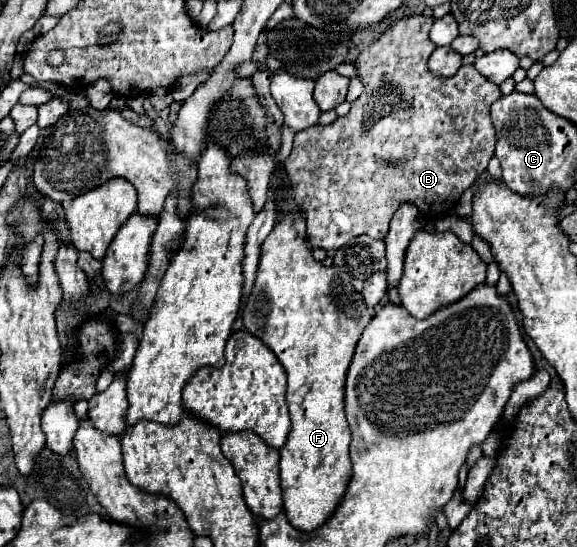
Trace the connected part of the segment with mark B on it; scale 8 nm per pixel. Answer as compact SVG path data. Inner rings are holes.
M409 16L409 18L403 18L399 20L397 24L393 24L391 28L387 28L387 32L375 40L373 44L369 44L355 60L355 66L357 66L357 78L363 82L365 90L363 94L351 102L351 110L345 118L337 118L333 124L329 126L311 126L303 132L297 132L295 134L295 142L293 142L293 152L291 156L283 162L291 182L293 182L293 190L295 190L295 198L301 200L301 206L307 214L307 236L309 236L309 242L313 248L323 248L323 250L339 250L341 246L345 246L351 238L355 236L361 236L361 234L367 234L371 238L385 238L387 236L387 230L389 230L389 222L395 214L395 210L401 206L401 204L413 204L419 208L419 212L423 216L445 216L461 198L461 194L473 186L475 178L487 170L487 164L493 156L493 150L495 150L495 128L491 124L491 118L489 118L489 108L491 104L501 96L501 90L497 84L489 82L487 78L483 78L473 65L462 65L455 76L451 78L441 78L441 76L435 76L429 72L429 66L427 66L427 60L431 56L431 52L435 50L435 44L429 40L429 30L431 30L431 24L433 24L433 18L427 18L427 16ZM391 96L399 96L401 100L401 108L397 110L389 110L389 100Z

